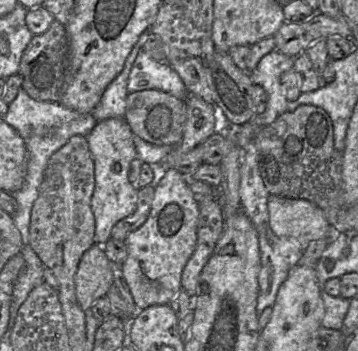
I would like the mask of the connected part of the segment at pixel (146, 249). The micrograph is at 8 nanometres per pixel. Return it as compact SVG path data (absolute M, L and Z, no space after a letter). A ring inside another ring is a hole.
M166 168L159 175L147 220L124 240L127 258L120 268L138 311L152 305L169 305L182 289L182 271L196 248L199 207L182 174Z

